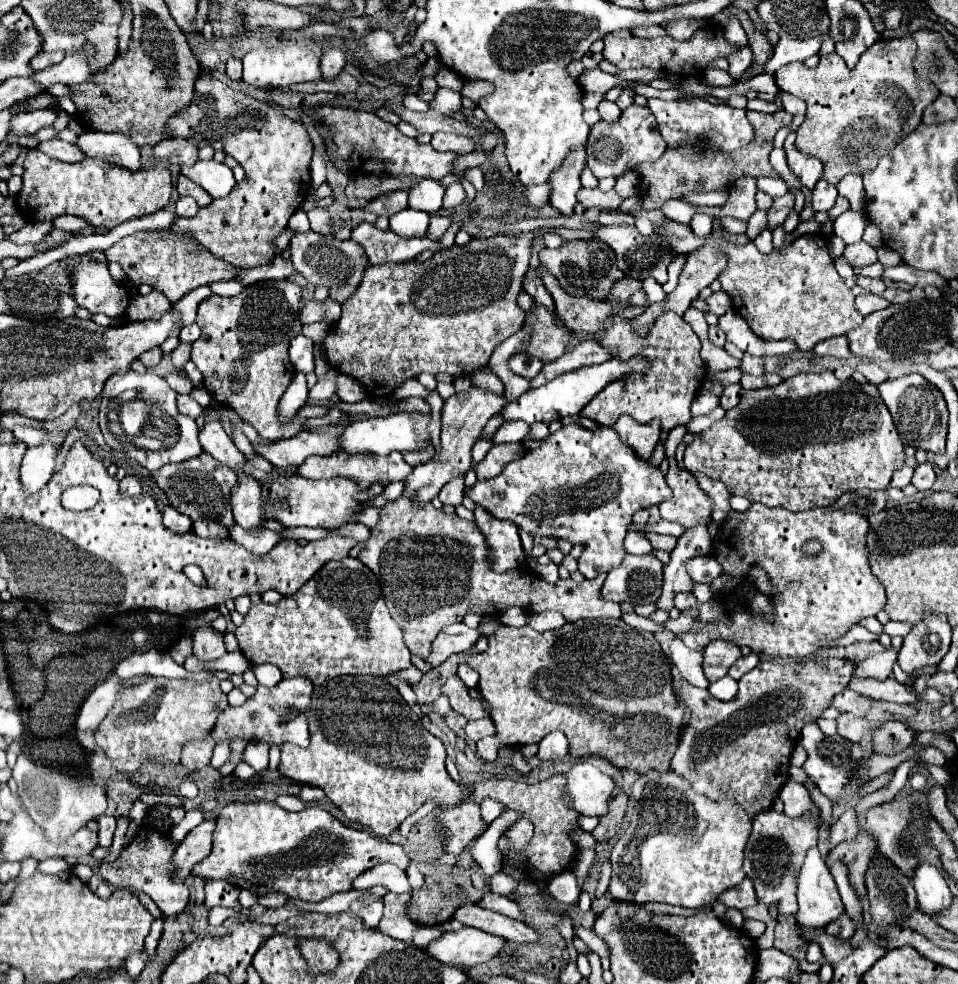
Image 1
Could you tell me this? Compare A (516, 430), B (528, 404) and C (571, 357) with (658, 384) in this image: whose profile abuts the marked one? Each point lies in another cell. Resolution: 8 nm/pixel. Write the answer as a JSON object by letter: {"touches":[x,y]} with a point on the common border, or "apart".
{"A":"apart","B":{"touches":[619,377]},"C":{"touches":[604,347]}}

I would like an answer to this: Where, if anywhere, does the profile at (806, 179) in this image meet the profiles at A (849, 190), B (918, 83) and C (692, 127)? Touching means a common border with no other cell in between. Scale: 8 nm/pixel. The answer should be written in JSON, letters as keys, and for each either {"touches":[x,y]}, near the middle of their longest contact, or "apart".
{"A":"apart","B":{"touches":[795,138]},"C":"apart"}

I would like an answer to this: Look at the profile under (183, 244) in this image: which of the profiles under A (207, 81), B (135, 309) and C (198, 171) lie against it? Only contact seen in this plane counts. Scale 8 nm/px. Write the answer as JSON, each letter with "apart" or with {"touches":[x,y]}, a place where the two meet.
{"A":{"touches":[205,248]},"B":{"touches":[163,294]},"C":"apart"}

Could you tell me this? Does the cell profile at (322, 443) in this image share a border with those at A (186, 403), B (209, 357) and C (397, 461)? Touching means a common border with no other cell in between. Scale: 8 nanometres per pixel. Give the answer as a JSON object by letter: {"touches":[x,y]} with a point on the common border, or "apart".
{"A":"apart","B":{"touches":[287,437]},"C":{"touches":[316,455]}}

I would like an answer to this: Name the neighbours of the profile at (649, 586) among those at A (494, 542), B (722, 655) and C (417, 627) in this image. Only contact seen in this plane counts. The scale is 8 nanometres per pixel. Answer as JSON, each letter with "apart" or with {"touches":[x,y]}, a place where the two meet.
{"A":"apart","B":"apart","C":{"touches":[605,599]}}

